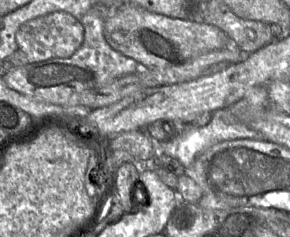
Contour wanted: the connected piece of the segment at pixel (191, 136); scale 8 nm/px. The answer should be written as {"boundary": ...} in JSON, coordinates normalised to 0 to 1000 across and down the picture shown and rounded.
{"boundary":[[[762,460],[728,481],[717,523],[697,536],[655,536],[586,599],[566,629],[534,582],[517,582],[541,658],[576,654],[610,667],[645,713],[676,667],[721,620],[786,591],[834,582],[903,582],[859,536],[810,502],[793,460]]]}

